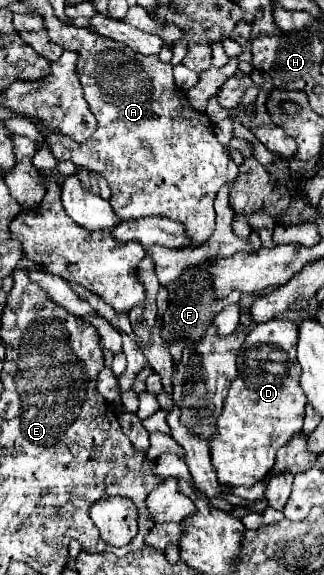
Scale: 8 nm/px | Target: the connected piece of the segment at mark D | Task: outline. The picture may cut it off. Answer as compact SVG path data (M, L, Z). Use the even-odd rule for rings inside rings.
M275 318L265 324L255 326L237 354L237 378L231 382L229 394L225 398L223 412L217 422L217 438L211 442L211 460L221 484L227 486L253 486L261 482L275 462L275 454L285 446L295 434L301 432L307 398L299 386L299 364L295 358L299 326L287 318Z

